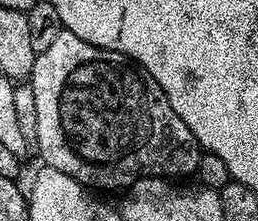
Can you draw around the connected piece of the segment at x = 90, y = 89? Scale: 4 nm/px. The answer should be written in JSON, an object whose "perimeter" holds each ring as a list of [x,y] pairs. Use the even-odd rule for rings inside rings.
{"perimeter":[[[64,28],[60,32],[60,36],[56,36],[56,41],[46,51],[36,55],[34,67],[28,79],[28,85],[32,88],[32,96],[36,96],[36,136],[38,137],[36,149],[42,153],[43,159],[41,161],[45,165],[72,176],[78,182],[81,182],[83,186],[87,188],[103,186],[106,189],[103,191],[114,192],[119,188],[128,188],[138,178],[186,180],[189,179],[186,178],[189,174],[190,177],[197,175],[198,165],[204,151],[199,146],[196,136],[192,136],[188,124],[184,124],[184,120],[180,120],[180,116],[176,116],[176,112],[172,112],[172,104],[168,100],[168,96],[160,88],[160,84],[156,84],[154,77],[151,74],[147,74],[141,66],[135,64],[125,54],[115,50],[105,50],[96,44],[88,44],[88,40],[80,40],[80,36],[76,36],[71,30]]]}

